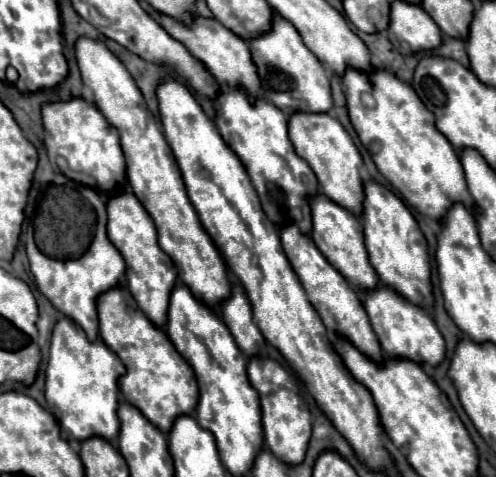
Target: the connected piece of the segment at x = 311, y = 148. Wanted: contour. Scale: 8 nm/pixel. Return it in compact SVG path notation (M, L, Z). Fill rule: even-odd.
M296 111L288 119L288 135L290 135L290 141L296 149L296 153L316 173L320 191L334 203L360 215L364 193L362 193L362 179L360 179L358 167L362 165L362 157L360 157L354 141L350 139L350 135L346 133L346 129L340 125L340 121L334 119L330 113Z

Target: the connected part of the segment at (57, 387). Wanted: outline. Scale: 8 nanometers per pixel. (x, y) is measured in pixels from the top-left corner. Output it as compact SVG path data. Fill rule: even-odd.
M68 317L58 319L58 323L52 329L52 339L50 339L50 361L46 367L46 401L48 401L48 409L52 413L56 413L62 421L62 431L68 433L70 437L74 437L76 441L88 439L88 437L104 437L108 441L114 441L118 435L118 415L116 415L116 407L118 407L118 377L124 375L124 365L118 359L118 355L102 341L88 341L86 333L76 327L76 323Z

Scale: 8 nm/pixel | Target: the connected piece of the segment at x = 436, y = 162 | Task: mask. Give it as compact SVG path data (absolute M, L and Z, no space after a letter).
M348 67L342 75L342 85L346 89L346 105L350 121L362 141L362 145L372 155L378 171L386 177L386 181L420 213L440 221L452 203L464 203L468 209L474 209L474 199L468 195L464 169L460 165L458 153L448 143L448 139L436 131L434 115L424 107L416 91L398 79L388 69L372 69L372 71L356 71Z

